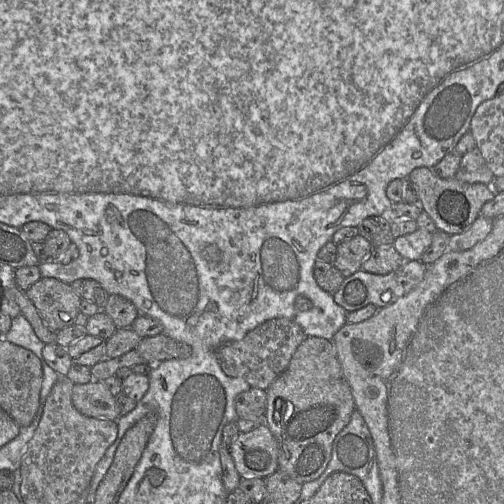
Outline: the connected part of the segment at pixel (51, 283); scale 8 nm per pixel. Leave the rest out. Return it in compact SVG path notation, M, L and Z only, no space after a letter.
M42 277L25 291L44 323L54 332L74 325L82 298L71 284Z

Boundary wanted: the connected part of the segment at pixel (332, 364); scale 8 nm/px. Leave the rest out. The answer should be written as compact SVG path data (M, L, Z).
M307 336L287 369L267 388L263 422L278 446L278 470L300 484L317 479L326 469L337 434L356 409L332 340Z

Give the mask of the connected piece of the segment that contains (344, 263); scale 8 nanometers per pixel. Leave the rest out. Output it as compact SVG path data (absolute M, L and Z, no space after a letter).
M357 236L337 244L337 257L333 265L346 278L361 269L373 246L363 236Z

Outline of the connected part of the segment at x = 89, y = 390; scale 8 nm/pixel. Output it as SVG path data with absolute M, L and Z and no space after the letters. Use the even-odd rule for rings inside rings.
M92 380L86 384L74 384L72 403L83 415L95 418L117 420L120 407L117 398L103 384L103 381Z

